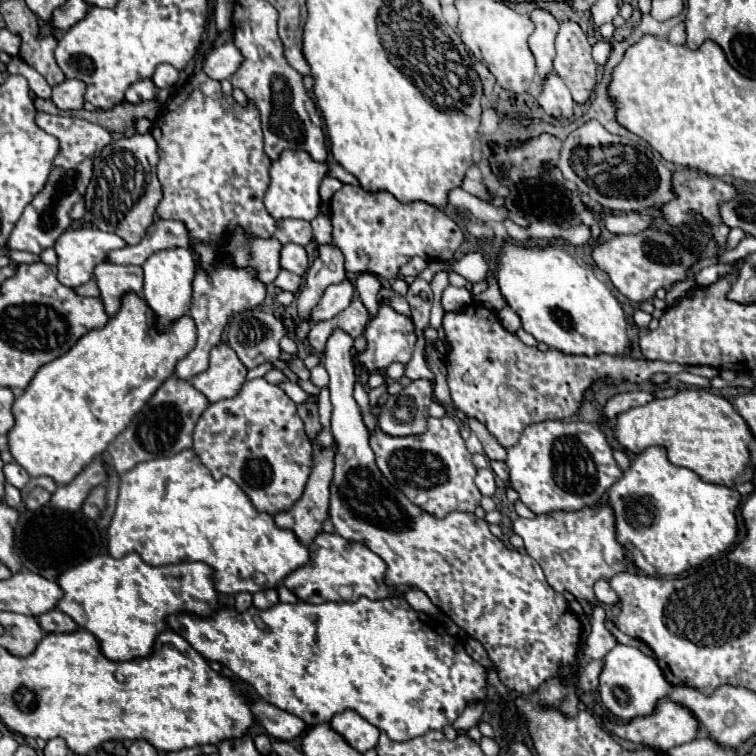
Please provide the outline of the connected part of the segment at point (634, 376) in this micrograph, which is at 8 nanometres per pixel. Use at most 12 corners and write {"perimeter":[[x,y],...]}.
{"perimeter":[[495,311],[443,315],[453,405],[503,445],[601,377],[677,363],[539,351]]}

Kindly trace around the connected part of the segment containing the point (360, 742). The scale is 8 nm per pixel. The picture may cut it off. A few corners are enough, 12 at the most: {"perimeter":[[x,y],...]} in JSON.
{"perimeter":[[353,711],[329,725],[359,753],[375,749],[379,729]]}

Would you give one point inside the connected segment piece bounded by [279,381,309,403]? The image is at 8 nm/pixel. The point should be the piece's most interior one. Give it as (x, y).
(295, 393)

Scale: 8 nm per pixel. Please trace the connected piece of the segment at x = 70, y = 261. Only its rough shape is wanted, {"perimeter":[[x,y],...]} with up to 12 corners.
{"perimeter":[[67,229],[55,243],[59,281],[79,287],[127,243],[101,229]]}

